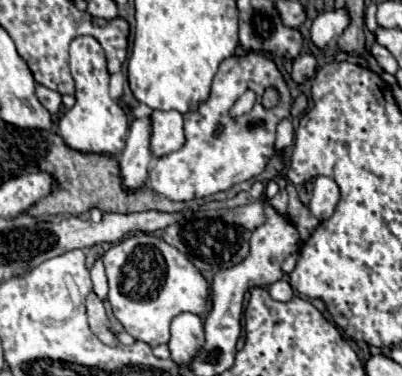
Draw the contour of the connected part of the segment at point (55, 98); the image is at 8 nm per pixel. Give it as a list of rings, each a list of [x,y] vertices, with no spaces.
[[[37,85],[37,97],[41,101],[41,105],[49,111],[49,113],[57,113],[61,107],[61,95],[57,91],[51,91],[43,85]]]

